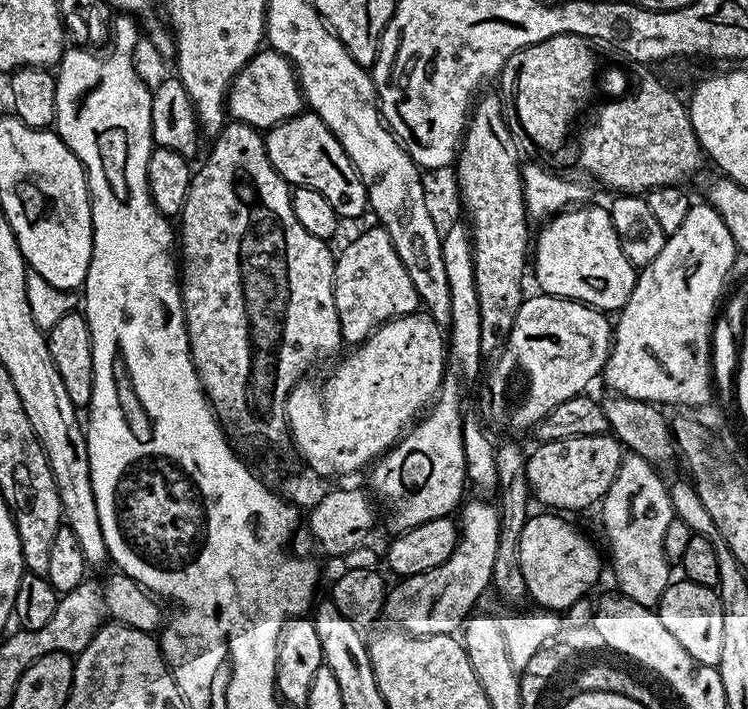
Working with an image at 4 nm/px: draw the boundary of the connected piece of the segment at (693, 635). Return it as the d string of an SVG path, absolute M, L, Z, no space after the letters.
M690 579L669 583L658 605L662 626L682 642L686 654L711 668L717 667L722 658L722 606L713 589L696 584Z

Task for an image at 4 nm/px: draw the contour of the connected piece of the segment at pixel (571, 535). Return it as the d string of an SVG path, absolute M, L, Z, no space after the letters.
M548 510L541 513L541 516L529 515L522 528L521 540L518 542L518 558L522 577L525 578L527 595L532 600L536 599L541 609L549 609L560 614L574 602L585 599L589 595L588 591L595 586L596 579L600 576L600 552L570 521L563 520L568 518Z

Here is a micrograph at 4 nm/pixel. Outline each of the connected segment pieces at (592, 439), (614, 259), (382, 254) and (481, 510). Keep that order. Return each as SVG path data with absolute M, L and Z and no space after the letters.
M611 434L566 438L545 444L537 443L535 447L527 457L525 466L529 493L535 499L537 496L545 509L563 510L565 513L588 508L595 500L596 503L603 501L608 487L618 474L622 459L622 445Z
M592 203L555 213L537 236L535 233L536 280L541 293L578 300L612 314L630 298L638 272L626 258L622 242L618 242L611 211L605 205L603 208Z
M373 226L352 240L335 257L336 281L334 281L334 302L338 310L341 329L368 328L375 330L381 324L401 315L411 313L421 307L420 295L414 290L414 282L410 282L410 274L406 274L406 266L402 266L402 258L394 250L394 242L390 242L390 234L385 228Z
M469 499L458 512L459 539L456 542L454 554L442 566L434 566L434 570L419 572L413 576L405 576L396 585L387 589L384 598L385 617L393 620L397 629L403 630L409 636L451 636L463 625L469 616L473 615L476 603L484 591L489 591L492 583L492 567L494 566L495 551L498 550L500 528L500 513L495 507L487 504L487 499Z

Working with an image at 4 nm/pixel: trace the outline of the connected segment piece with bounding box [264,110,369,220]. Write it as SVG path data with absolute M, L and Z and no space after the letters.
M311 110L301 111L298 116L291 116L288 120L267 129L264 136L264 149L268 152L268 161L275 167L277 174L287 180L289 185L313 188L330 202L337 217L352 220L363 212L369 211L368 191L352 159L338 142L338 138L324 125L322 118Z

